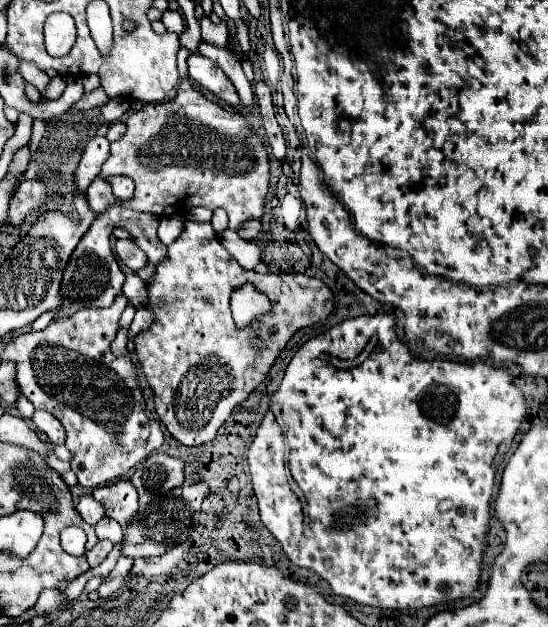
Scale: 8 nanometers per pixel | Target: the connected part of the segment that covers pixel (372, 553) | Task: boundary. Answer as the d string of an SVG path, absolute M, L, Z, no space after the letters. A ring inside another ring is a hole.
M362 315L354 319L346 319L326 333L306 341L290 365L286 367L284 379L280 387L272 395L272 407L280 407L280 415L284 417L284 425L278 421L280 417L270 409L262 419L258 433L248 451L248 467L254 483L254 493L260 505L260 519L266 529L280 541L288 559L298 565L316 571L322 579L326 579L336 595L348 597L360 605L372 605L379 609L414 610L438 603L454 603L464 597L470 597L472 591L480 585L480 569L482 557L486 551L486 535L490 531L490 497L496 475L496 457L498 447L502 443L510 443L524 419L526 403L522 391L512 383L512 373L506 367L492 367L486 363L456 363L446 359L418 359L410 353L408 345L402 343L396 335L394 315ZM288 447L288 467L292 479L302 489L308 507L308 523L304 525L304 513L300 509L300 501L288 487L284 473L284 455ZM336 493L356 493L356 509L348 509L348 521L340 525L340 529L330 529L328 521L332 521L332 505L336 505Z

